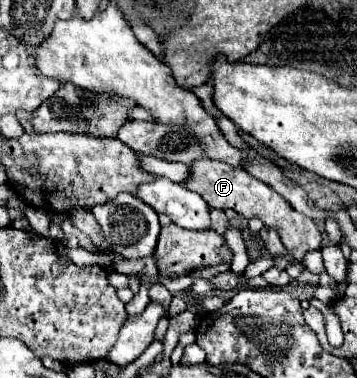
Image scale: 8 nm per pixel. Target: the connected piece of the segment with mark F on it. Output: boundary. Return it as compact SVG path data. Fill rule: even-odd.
M200 158L198 162L190 164L188 178L182 182L188 190L198 192L212 208L222 208L222 210L236 210L244 218L260 218L266 228L274 228L286 246L286 250L296 256L298 260L304 258L306 252L310 250L320 250L322 244L322 234L316 226L314 220L302 216L296 212L276 190L272 190L268 184L256 180L242 168L234 168L230 164L214 162L210 158Z

